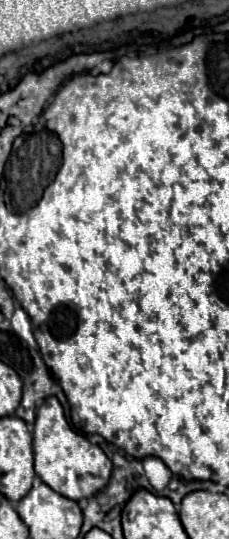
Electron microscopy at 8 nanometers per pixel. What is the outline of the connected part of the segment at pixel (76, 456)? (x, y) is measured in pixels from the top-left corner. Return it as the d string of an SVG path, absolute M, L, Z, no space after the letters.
M52 396L38 408L34 422L34 470L52 490L78 502L82 498L92 498L106 488L112 476L112 462L96 444L90 444L86 436L70 428L58 398Z

